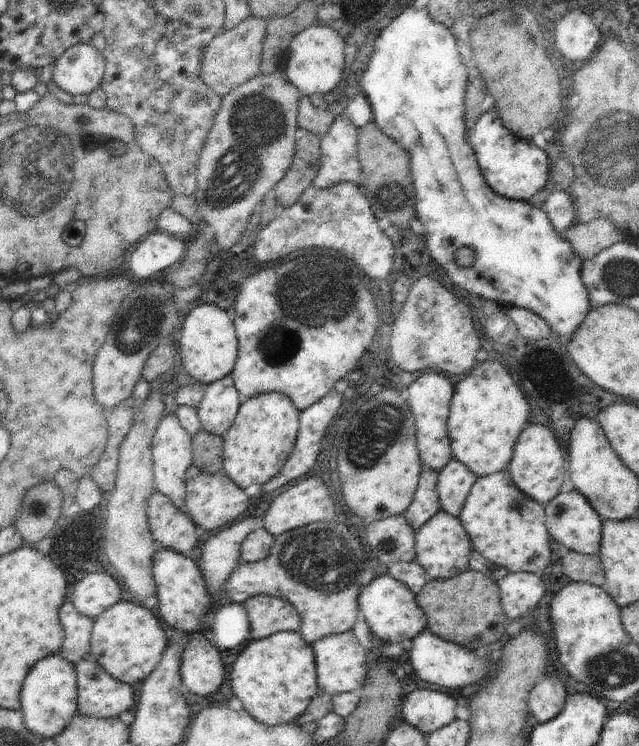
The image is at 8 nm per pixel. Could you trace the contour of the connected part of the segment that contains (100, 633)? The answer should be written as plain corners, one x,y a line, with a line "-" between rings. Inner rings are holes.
126,597
95,618
88,659
100,664
112,678
134,687
143,683
158,666
168,643
154,613

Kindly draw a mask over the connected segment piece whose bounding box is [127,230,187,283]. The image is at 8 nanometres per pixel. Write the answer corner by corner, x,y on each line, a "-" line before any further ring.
156,230
144,239
136,248
136,252
128,255
129,275
138,283
142,283
164,268
183,260
186,245
173,234

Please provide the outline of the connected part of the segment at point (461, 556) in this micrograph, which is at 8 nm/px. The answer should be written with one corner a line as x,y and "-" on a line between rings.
440,509
416,531
415,549
415,561
428,572
430,578
448,580
468,570
469,554
473,546
459,517

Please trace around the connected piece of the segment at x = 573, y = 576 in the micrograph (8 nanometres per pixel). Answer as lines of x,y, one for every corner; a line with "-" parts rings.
569,551
561,558
563,573
571,581
582,581
601,587
605,581
605,570
599,555
587,555

